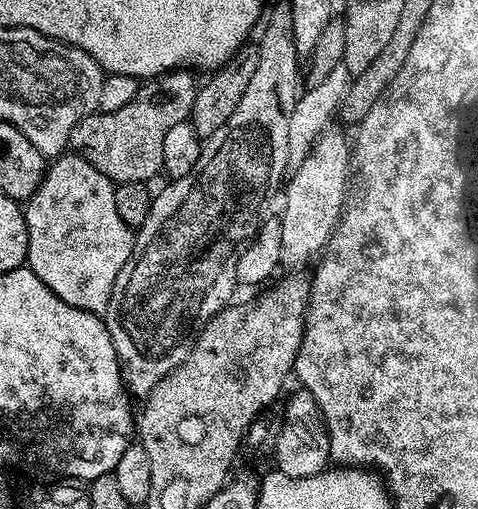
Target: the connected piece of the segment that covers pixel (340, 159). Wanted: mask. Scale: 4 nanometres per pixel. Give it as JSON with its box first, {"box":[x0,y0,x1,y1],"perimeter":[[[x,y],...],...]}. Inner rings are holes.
{"box":[278,129,353,269],"perimeter":[[[329,129],[321,135],[320,140],[310,149],[310,157],[306,157],[306,161],[302,161],[302,165],[291,172],[282,191],[284,212],[278,215],[282,225],[282,259],[292,269],[303,268],[300,267],[303,263],[311,264],[327,248],[328,240],[344,213],[344,194],[348,191],[353,148],[349,136],[347,139],[336,130]]]}

